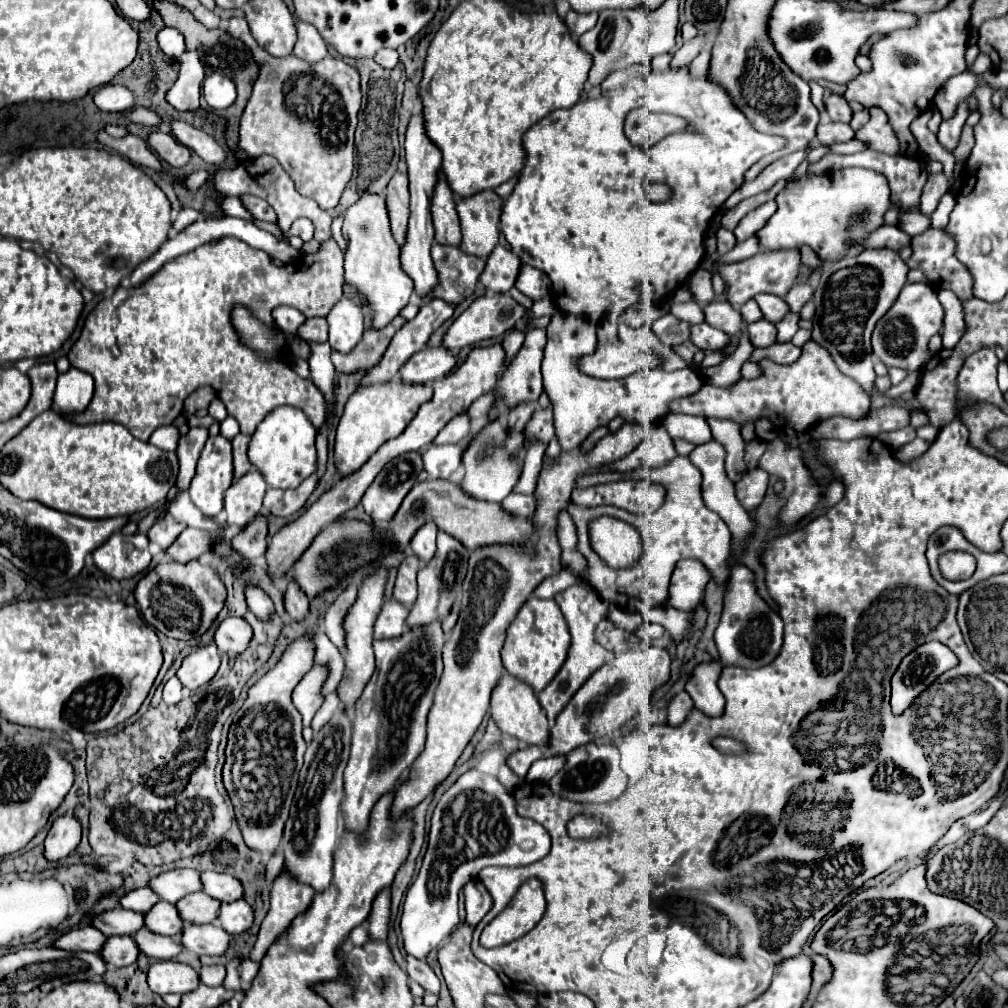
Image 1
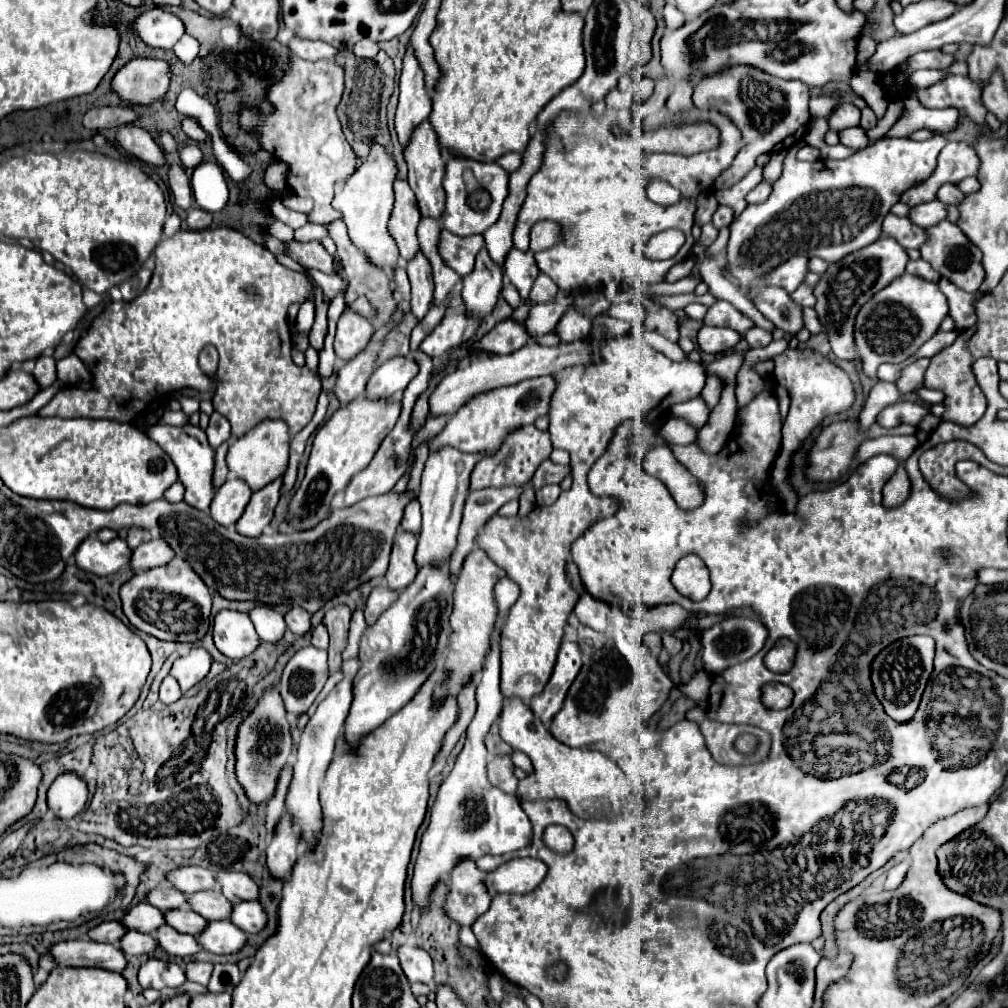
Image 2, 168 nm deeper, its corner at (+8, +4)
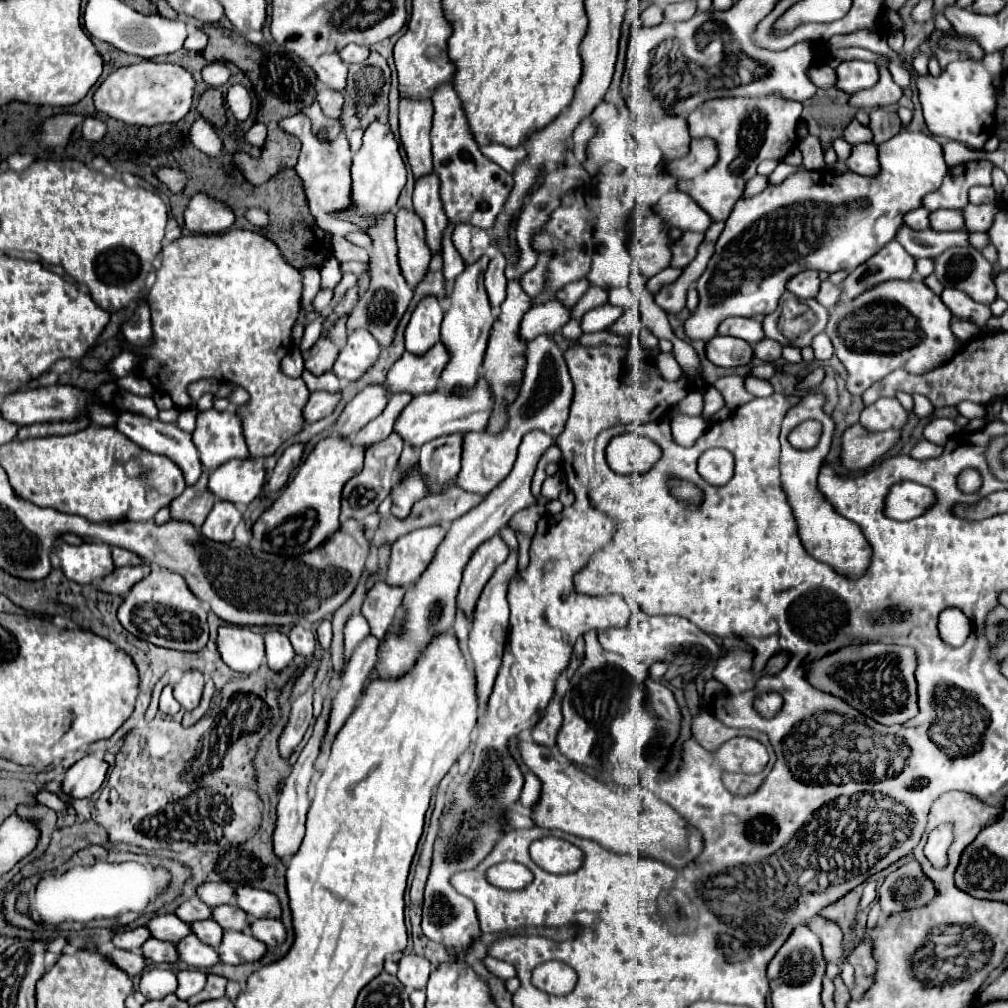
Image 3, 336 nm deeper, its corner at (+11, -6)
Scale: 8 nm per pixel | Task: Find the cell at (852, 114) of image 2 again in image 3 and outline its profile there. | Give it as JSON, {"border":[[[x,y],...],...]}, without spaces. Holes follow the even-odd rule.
{"border":[[[851,120],[847,124],[847,128],[843,130],[843,138],[849,142],[849,144],[859,144],[859,142],[871,142],[873,134],[867,126],[859,124],[859,120]]]}

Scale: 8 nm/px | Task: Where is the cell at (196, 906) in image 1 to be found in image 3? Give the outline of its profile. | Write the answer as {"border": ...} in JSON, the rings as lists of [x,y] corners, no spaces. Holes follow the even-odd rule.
{"border":[[[223,904],[213,908],[213,920],[223,928],[223,930],[239,930],[239,932],[249,932],[249,920],[245,912],[235,906],[235,904]]]}

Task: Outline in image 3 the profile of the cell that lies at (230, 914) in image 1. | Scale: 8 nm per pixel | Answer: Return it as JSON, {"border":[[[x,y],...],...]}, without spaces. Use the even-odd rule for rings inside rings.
{"border":[[[261,918],[261,920],[255,920],[251,922],[251,934],[265,942],[267,946],[277,946],[285,940],[285,928],[281,924],[281,920],[275,920],[275,918]]]}

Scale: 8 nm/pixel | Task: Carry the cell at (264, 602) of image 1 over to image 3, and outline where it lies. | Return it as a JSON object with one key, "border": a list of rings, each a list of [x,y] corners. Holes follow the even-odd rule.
{"border":[[[267,630],[263,640],[265,640],[265,654],[269,668],[283,670],[295,656],[287,634],[283,634],[281,630]]]}

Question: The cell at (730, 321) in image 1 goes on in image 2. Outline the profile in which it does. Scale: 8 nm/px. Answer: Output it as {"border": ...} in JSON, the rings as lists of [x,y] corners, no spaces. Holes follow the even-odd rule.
{"border":[[[722,300],[708,308],[704,324],[706,326],[728,326],[742,334],[754,326],[754,322],[748,316],[744,316],[740,310],[736,310],[730,302],[722,302]]]}

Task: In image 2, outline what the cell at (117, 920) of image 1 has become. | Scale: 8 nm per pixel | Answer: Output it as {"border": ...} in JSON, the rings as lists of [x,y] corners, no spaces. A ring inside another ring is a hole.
{"border":[[[146,902],[128,910],[122,920],[124,920],[124,924],[128,924],[130,930],[138,930],[138,932],[146,932],[146,934],[154,934],[160,926],[166,924],[164,912]]]}

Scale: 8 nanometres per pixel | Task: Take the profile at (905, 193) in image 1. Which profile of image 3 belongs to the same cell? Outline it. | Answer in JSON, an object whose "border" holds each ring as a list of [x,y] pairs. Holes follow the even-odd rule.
{"border":[[[969,160],[951,166],[941,188],[925,196],[921,206],[927,210],[963,208],[971,186],[991,186],[991,168],[993,164],[989,160]]]}

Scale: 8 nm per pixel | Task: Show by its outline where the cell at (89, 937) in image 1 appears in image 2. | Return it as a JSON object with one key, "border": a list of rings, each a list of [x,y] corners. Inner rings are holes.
{"border":[[[112,920],[112,922],[102,922],[100,926],[92,928],[92,930],[90,930],[90,938],[118,946],[120,940],[122,940],[122,936],[124,936],[126,932],[128,932],[128,928],[126,928],[122,922]]]}

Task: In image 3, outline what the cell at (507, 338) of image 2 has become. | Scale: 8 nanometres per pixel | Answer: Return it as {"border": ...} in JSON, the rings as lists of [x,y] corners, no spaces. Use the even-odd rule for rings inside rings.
{"border":[[[551,300],[547,304],[537,304],[525,314],[521,320],[521,338],[525,342],[531,342],[533,338],[541,334],[555,334],[563,328],[563,324],[569,320],[571,312],[561,306],[559,300]]]}

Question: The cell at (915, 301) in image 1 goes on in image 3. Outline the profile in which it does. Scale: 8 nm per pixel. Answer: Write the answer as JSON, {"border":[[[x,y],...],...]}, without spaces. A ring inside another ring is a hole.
{"border":[[[889,280],[863,292],[855,300],[839,302],[829,314],[827,334],[835,346],[837,358],[847,368],[847,390],[851,394],[863,394],[871,384],[897,368],[911,374],[925,374],[937,368],[943,360],[949,360],[957,350],[957,340],[949,328],[949,322],[951,310],[921,280]]]}

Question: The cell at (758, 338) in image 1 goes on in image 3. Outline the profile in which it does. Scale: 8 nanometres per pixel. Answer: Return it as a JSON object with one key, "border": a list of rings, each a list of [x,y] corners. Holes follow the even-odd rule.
{"border":[[[763,338],[753,346],[753,354],[763,362],[775,362],[781,356],[781,344],[771,338]]]}

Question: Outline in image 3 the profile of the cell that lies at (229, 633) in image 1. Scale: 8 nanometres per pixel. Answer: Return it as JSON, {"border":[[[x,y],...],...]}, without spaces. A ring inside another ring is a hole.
{"border":[[[221,626],[217,632],[217,650],[231,670],[243,674],[255,672],[265,660],[263,636],[247,626]]]}

